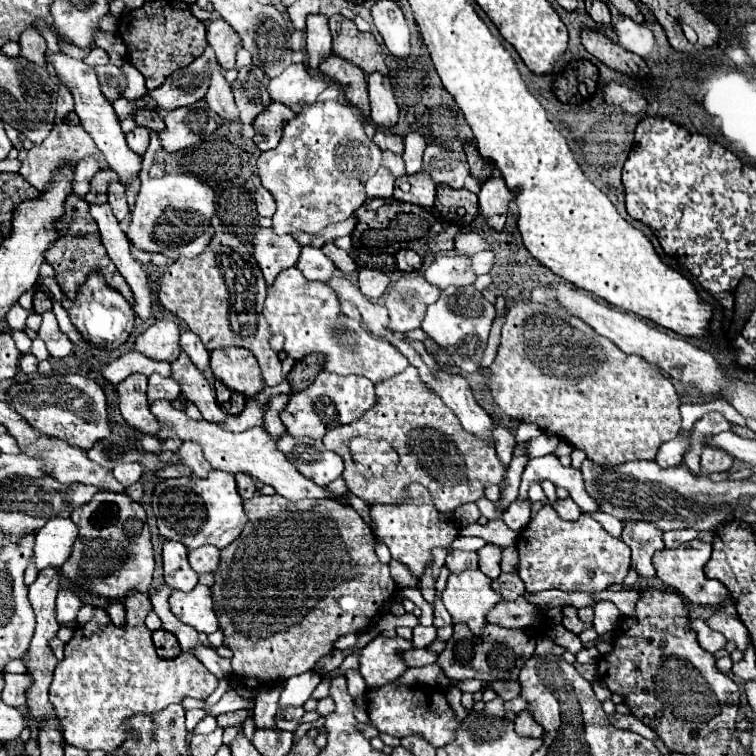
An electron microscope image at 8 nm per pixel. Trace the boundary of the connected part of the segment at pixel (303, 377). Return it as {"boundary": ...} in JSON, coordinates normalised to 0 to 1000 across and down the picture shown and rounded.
{"boundary":[[[407,470],[397,478],[392,478],[389,488],[381,493],[381,507],[386,512],[386,520],[394,520],[399,515],[405,515],[413,501],[418,501],[418,496],[426,491],[423,485],[423,475],[418,475],[415,470]]]}

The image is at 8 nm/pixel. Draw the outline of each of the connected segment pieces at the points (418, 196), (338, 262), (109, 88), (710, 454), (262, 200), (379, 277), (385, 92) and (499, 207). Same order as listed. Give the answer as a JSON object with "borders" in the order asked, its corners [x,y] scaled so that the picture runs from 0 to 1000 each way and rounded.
{"borders":[[[[556,226],[550,231],[534,234],[534,239],[542,245],[542,253],[532,253],[529,239],[526,239],[524,250],[521,250],[521,263],[548,269],[548,271],[569,279],[577,266],[577,245],[571,242],[569,231],[563,226]]],[[[434,319],[434,321],[426,327],[426,335],[429,335],[434,343],[439,343],[439,345],[442,345],[442,351],[444,351],[444,356],[450,356],[455,364],[468,361],[471,348],[466,345],[466,340],[463,340],[455,329],[444,327],[439,319]]],[[[148,83],[132,86],[132,89],[127,89],[127,99],[130,99],[130,104],[132,104],[132,115],[135,115],[140,131],[143,131],[143,134],[156,131],[159,123],[161,123],[161,118],[164,118],[164,112],[167,112],[159,89],[153,89],[153,86],[148,86]]],[[[931,591],[926,604],[926,618],[931,628],[947,626],[947,623],[963,623],[971,615],[971,607],[958,602],[958,597],[947,597],[944,591]]],[[[344,247],[339,253],[339,276],[341,276],[341,284],[347,284],[347,287],[360,287],[362,284],[362,276],[365,276],[362,261],[349,247]]],[[[476,356],[476,385],[487,393],[487,396],[495,396],[495,393],[503,393],[508,390],[508,385],[513,382],[516,377],[516,369],[513,364],[497,358],[497,356]]],[[[503,97],[487,99],[487,123],[489,123],[489,142],[492,142],[489,155],[495,165],[508,171],[521,168],[526,160],[526,139],[513,102]]],[[[646,237],[632,255],[635,282],[643,298],[653,306],[667,303],[667,292],[672,284],[672,266],[677,263],[677,253],[672,253],[667,237]]]]}

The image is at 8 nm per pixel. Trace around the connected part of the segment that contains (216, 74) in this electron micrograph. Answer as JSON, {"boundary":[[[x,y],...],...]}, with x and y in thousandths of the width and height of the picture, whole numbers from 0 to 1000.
{"boundary":[[[283,78],[275,81],[275,99],[278,99],[278,115],[275,115],[275,123],[270,128],[275,142],[283,149],[294,152],[296,157],[312,160],[312,139],[310,139],[304,110],[296,104],[296,99]]]}

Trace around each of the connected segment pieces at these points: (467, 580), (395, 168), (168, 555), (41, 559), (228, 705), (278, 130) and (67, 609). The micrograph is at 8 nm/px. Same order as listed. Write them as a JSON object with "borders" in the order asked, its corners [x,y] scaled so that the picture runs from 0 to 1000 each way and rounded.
{"borders":[[[[635,753],[614,755],[608,761],[595,761],[585,784],[585,798],[601,824],[614,821],[630,843],[638,843],[646,808],[664,795],[664,790],[648,779],[648,771],[651,766]]],[[[508,200],[505,202],[505,218],[521,231],[521,237],[532,234],[537,226],[534,226],[534,213],[529,205],[519,205],[516,200]]],[[[235,716],[217,718],[217,769],[238,782],[254,782],[262,771],[262,758],[249,745],[249,726]]],[[[71,684],[56,700],[50,700],[45,721],[48,755],[53,758],[61,750],[79,753],[93,734],[101,708],[103,700],[90,684]]],[[[302,911],[296,917],[296,922],[280,938],[275,938],[275,943],[286,948],[286,946],[294,946],[302,940],[315,940],[315,938],[328,938],[328,935],[336,935],[336,930],[331,925],[323,925],[310,911]]],[[[360,134],[352,147],[347,147],[341,152],[341,157],[336,157],[336,189],[341,192],[344,200],[354,200],[354,197],[362,197],[368,189],[370,189],[370,181],[373,181],[373,171],[376,165],[389,157],[392,149],[386,144],[381,144],[378,139],[373,136],[365,136]]],[[[79,779],[77,795],[74,795],[74,821],[79,827],[95,824],[101,819],[101,811],[106,803],[108,803],[106,792],[93,779]]]]}

